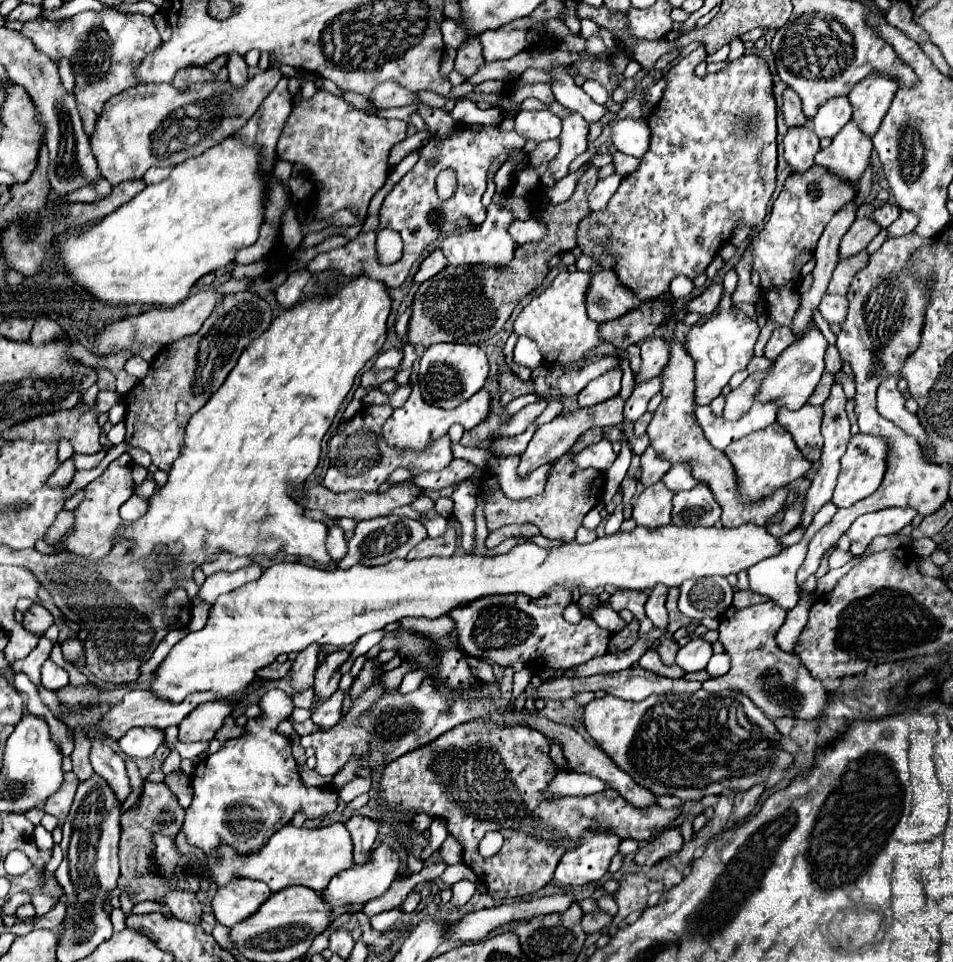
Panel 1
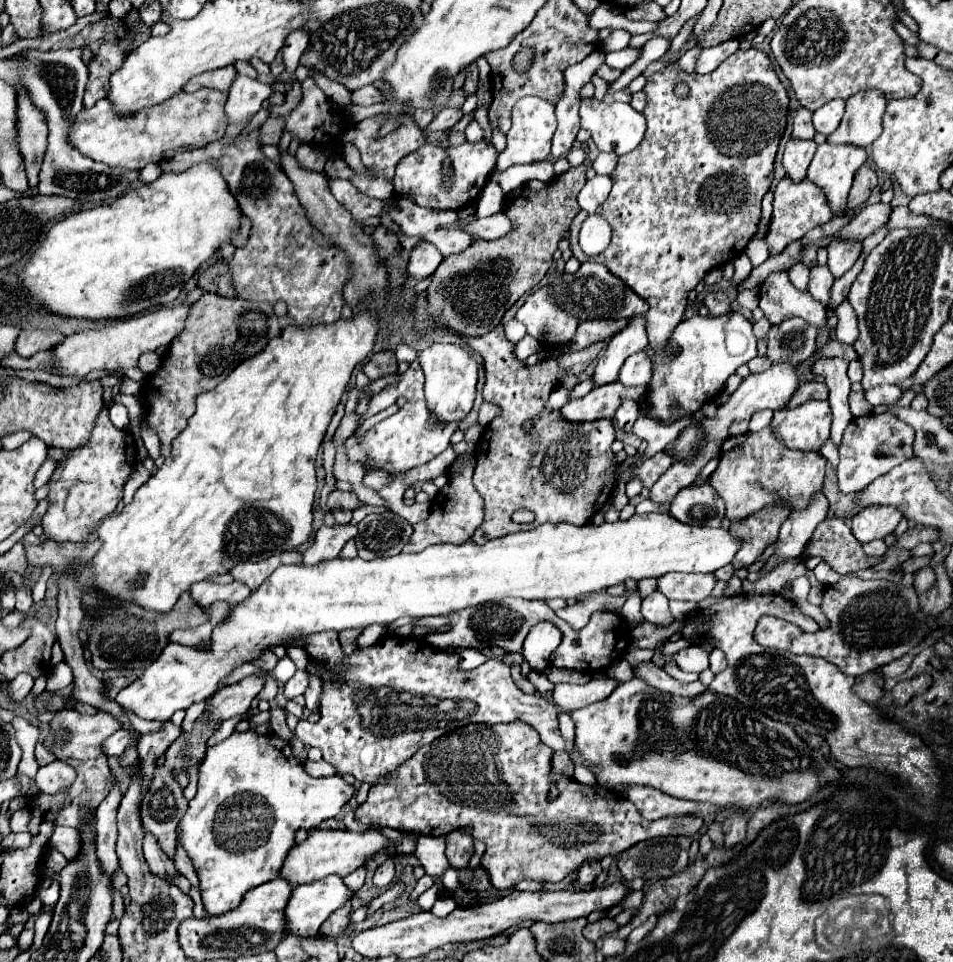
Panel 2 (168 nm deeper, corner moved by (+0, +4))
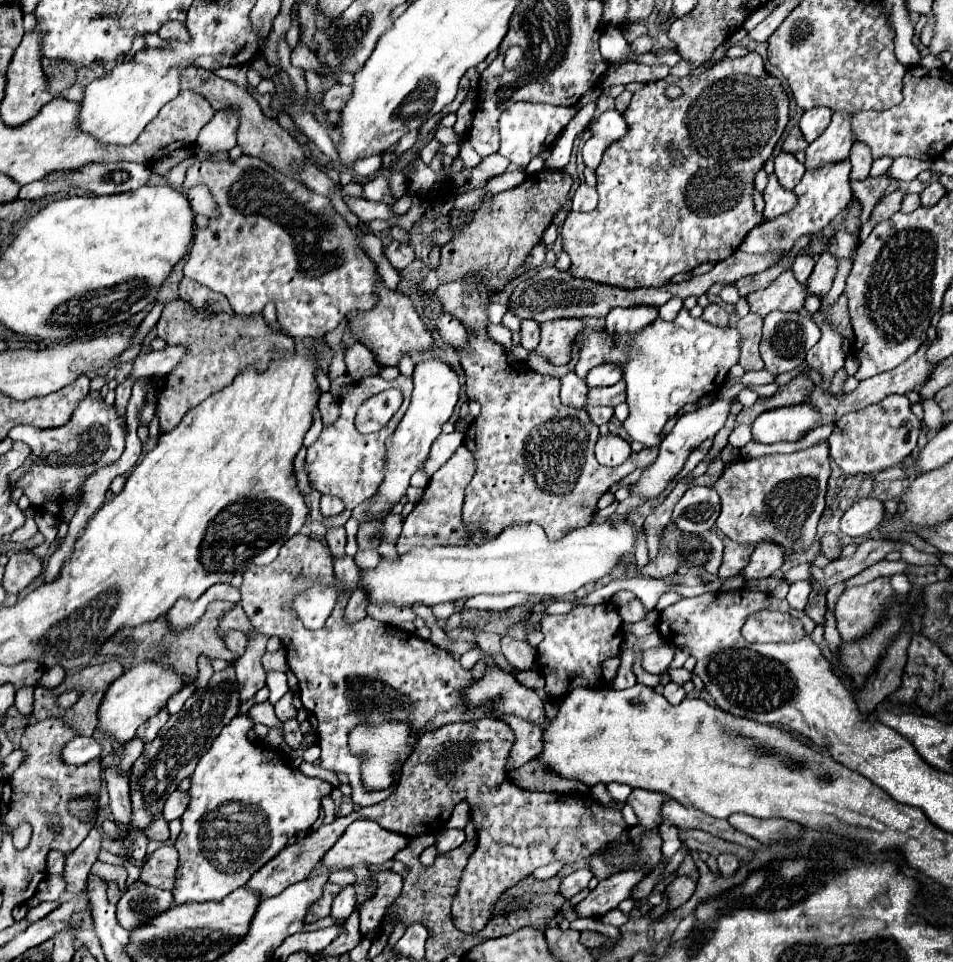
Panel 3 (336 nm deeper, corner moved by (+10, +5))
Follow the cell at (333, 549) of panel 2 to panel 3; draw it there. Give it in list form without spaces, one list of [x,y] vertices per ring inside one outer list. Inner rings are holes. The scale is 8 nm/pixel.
[[[345,556],[345,558],[335,560],[335,576],[339,576],[339,578],[345,582],[345,586],[349,586],[349,590],[357,584],[359,574],[361,574],[361,570],[359,570],[359,566],[353,562],[351,556]]]

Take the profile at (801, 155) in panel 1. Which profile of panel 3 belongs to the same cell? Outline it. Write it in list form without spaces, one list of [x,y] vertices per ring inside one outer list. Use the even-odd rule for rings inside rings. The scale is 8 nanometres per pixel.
[[[781,152],[775,158],[775,174],[779,178],[779,184],[785,190],[793,190],[797,186],[797,182],[803,178],[805,174],[805,166],[801,162],[797,162],[797,158],[793,154]]]

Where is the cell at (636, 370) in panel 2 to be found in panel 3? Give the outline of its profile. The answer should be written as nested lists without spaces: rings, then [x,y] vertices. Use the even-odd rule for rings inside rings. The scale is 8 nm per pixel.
[[[601,364],[593,370],[589,370],[589,376],[585,376],[585,382],[589,388],[603,388],[613,386],[623,378],[623,370],[617,364]]]

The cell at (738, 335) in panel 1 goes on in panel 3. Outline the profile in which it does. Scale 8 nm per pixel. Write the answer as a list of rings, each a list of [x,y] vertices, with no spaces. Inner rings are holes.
[[[681,308],[675,320],[665,322],[657,318],[641,334],[609,336],[605,330],[587,334],[579,346],[575,374],[585,378],[593,366],[607,362],[619,364],[627,382],[629,406],[629,418],[623,422],[623,428],[643,446],[659,446],[663,426],[669,418],[685,404],[697,402],[701,396],[713,394],[725,384],[729,368],[739,360],[739,344],[741,336],[735,328],[707,324],[703,318],[691,318],[689,311]]]

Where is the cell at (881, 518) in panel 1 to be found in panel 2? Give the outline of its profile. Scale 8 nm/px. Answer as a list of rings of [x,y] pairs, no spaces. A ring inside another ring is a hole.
[[[871,505],[851,519],[851,531],[861,543],[867,543],[873,539],[883,539],[885,535],[893,533],[901,519],[903,513],[897,507]]]

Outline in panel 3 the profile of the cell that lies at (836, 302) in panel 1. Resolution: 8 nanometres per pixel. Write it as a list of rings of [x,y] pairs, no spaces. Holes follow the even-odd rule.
[[[803,252],[803,254],[799,254],[799,256],[795,258],[791,270],[793,270],[793,274],[795,274],[795,278],[797,278],[799,284],[805,286],[809,274],[813,272],[813,266],[815,266],[815,260],[813,260],[811,254],[805,254],[805,252]]]

